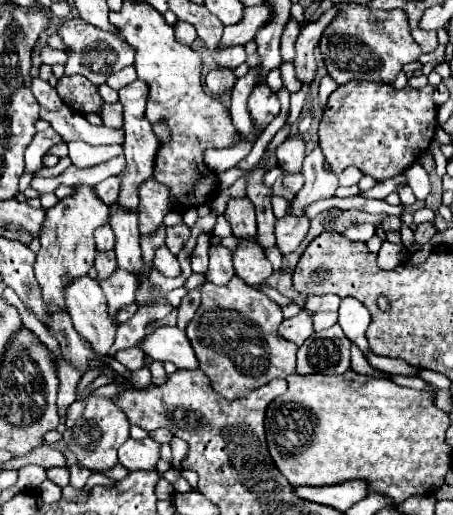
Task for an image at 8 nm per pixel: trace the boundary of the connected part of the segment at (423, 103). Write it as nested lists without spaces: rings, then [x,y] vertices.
[[[351,80],[341,84],[327,100],[319,122],[319,146],[333,174],[355,166],[377,182],[403,174],[429,148],[437,128],[433,86],[393,88],[391,84]]]

